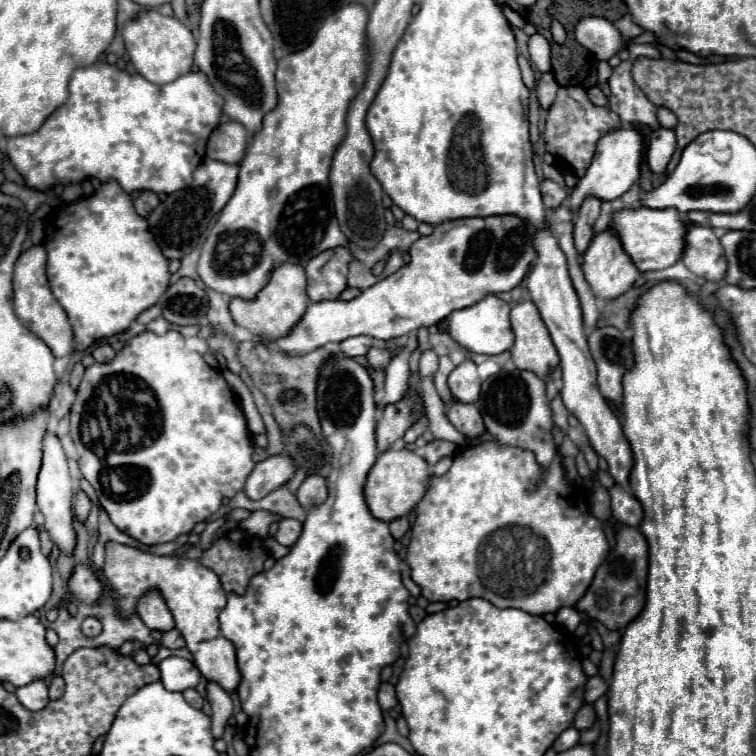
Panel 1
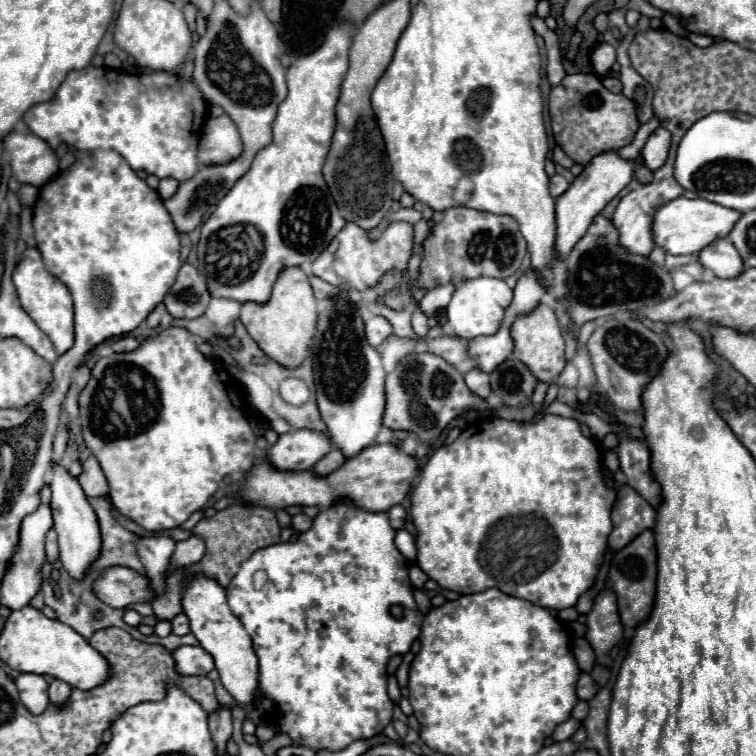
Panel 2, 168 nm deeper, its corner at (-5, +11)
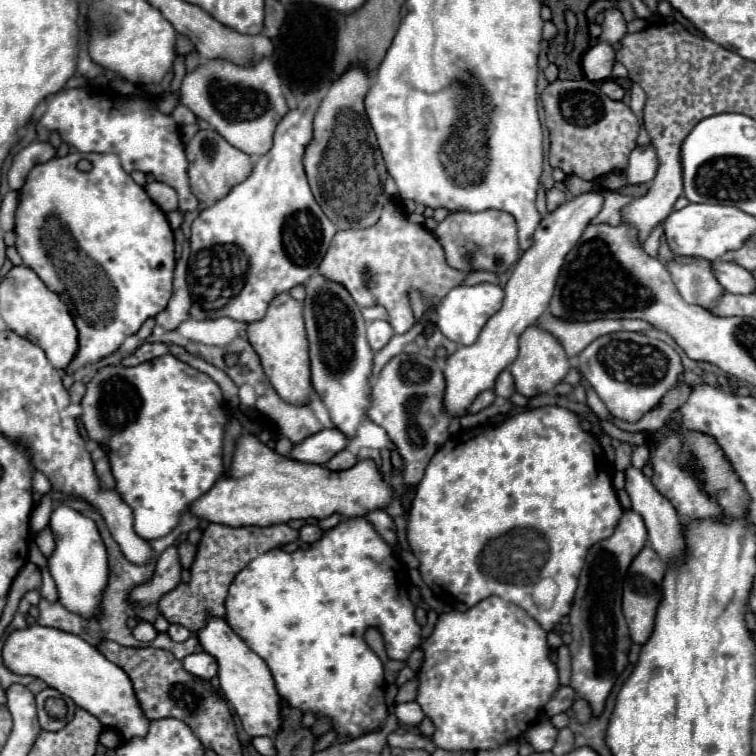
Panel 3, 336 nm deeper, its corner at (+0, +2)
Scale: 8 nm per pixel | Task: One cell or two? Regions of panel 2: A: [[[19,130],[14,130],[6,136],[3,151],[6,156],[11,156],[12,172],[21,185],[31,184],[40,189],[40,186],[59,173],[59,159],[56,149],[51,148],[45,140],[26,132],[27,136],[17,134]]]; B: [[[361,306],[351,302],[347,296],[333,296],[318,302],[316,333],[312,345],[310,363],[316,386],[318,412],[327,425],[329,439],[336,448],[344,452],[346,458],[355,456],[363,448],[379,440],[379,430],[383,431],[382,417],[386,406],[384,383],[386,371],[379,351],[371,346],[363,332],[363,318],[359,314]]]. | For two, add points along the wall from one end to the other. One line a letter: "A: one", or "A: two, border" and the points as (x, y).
A: one
B: one

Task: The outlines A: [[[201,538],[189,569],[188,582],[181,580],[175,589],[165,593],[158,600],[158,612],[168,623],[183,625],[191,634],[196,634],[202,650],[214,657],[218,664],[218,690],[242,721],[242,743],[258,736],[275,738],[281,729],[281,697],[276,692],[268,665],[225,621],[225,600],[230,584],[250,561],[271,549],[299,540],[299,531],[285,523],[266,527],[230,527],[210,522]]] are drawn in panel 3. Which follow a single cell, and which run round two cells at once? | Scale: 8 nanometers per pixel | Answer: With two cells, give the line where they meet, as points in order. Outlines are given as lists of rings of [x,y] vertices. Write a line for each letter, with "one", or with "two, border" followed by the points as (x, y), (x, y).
A: two, border (224, 618), (222, 616), (209, 615), (205, 619), (204, 624), (194, 633)

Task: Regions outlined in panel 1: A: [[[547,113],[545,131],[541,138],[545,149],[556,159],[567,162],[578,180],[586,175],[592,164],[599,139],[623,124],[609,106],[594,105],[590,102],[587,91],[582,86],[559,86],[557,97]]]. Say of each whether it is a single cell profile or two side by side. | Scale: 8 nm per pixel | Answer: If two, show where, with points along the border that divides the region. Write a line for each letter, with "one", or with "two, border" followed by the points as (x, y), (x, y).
A: one

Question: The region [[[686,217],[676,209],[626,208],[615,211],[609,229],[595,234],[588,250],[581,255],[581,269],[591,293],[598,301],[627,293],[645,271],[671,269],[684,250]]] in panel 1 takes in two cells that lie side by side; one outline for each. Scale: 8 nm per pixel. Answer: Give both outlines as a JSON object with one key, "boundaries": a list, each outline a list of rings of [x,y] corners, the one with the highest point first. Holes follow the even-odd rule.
{"boundaries":[[[[638,206],[615,211],[609,228],[615,231],[622,248],[643,276],[646,275],[645,271],[658,271],[666,267],[670,270],[681,258],[681,251],[684,250],[686,217],[673,208],[649,209]]],[[[606,229],[602,233],[595,234],[593,240],[588,246],[588,250],[581,255],[581,269],[588,282],[591,293],[595,295],[598,301],[614,299],[623,293],[627,293],[638,278],[643,277],[630,256],[624,251],[620,240],[613,229]]]]}

